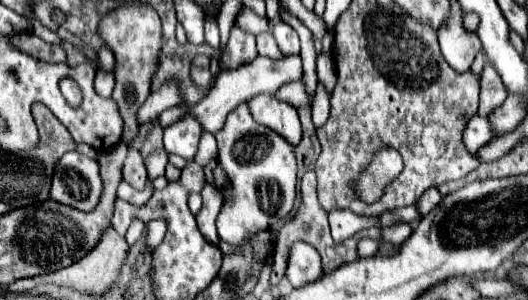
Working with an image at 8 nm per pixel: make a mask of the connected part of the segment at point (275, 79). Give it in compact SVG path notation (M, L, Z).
M289 55L283 61L275 61L275 59L269 59L269 57L257 57L255 61L245 63L235 71L221 71L217 75L215 85L203 97L203 101L193 105L193 109L179 109L179 107L167 109L158 116L158 123L162 128L167 127L167 125L179 121L187 111L193 111L195 117L201 121L205 131L217 133L225 125L227 113L231 109L235 109L235 105L251 99L257 93L275 93L283 83L291 83L291 81L299 81L299 79L303 79L303 67L301 67L301 57L299 55Z

